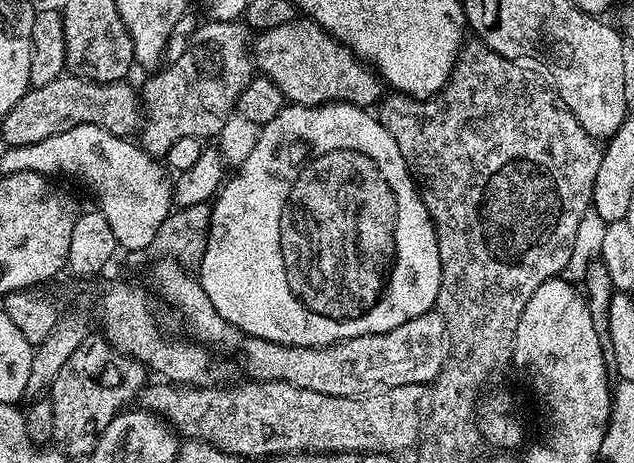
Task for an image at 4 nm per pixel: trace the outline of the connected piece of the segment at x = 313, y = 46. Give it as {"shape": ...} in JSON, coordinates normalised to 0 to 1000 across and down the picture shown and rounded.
{"shape":[[[486,39],[413,67],[397,89],[396,119],[404,153],[427,168],[427,177],[446,194],[456,225],[492,233],[505,225],[563,225],[576,238],[593,227],[604,207],[601,166],[544,95]]]}

